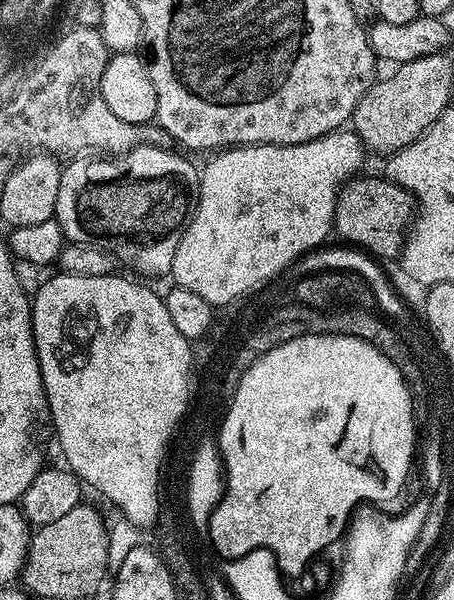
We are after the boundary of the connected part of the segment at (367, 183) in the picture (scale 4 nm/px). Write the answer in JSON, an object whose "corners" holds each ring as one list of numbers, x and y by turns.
{"corners":[[355,176,339,189,338,202,334,208,333,232,339,233,343,242,361,247,375,258,397,258,402,248,404,230,416,213,414,197,407,189,389,179,381,181,378,177,366,176]]}

